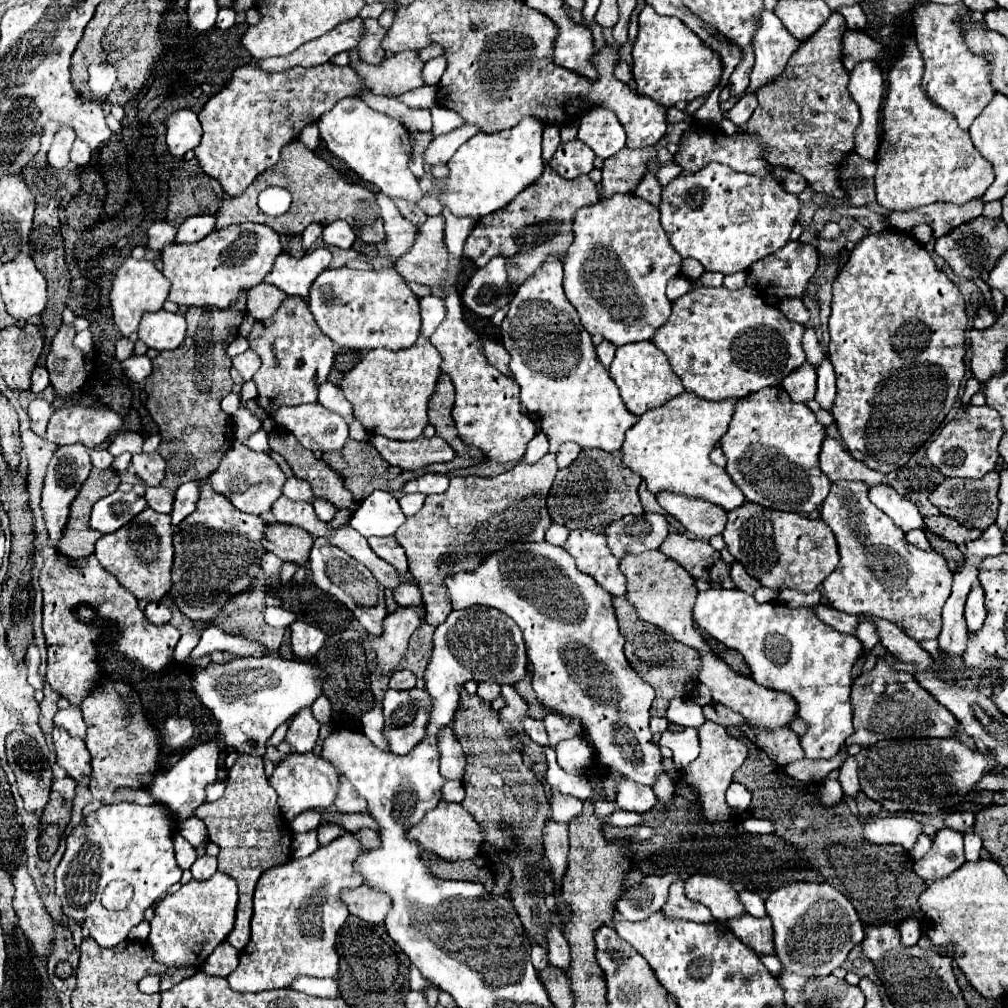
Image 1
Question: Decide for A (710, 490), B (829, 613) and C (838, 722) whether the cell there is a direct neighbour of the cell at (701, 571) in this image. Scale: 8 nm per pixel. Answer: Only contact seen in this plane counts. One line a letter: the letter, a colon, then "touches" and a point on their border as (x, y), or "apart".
A: apart
B: apart
C: touches (727, 588)

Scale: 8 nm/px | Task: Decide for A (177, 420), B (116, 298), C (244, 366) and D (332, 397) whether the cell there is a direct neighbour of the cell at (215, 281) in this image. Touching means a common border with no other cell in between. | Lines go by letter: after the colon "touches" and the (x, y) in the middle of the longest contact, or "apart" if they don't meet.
A: touches (217, 306)
B: touches (169, 281)
C: apart
D: apart

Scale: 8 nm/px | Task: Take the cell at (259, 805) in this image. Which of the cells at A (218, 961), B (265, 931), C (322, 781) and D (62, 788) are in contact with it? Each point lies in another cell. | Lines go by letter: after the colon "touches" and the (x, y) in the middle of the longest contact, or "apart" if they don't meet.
A: touches (232, 945)
B: touches (252, 899)
C: touches (277, 800)
D: apart

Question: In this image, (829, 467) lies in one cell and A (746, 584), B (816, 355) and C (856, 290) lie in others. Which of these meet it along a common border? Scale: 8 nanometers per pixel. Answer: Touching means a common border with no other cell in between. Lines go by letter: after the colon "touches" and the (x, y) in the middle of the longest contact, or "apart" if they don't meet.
A: apart
B: apart
C: touches (861, 461)

